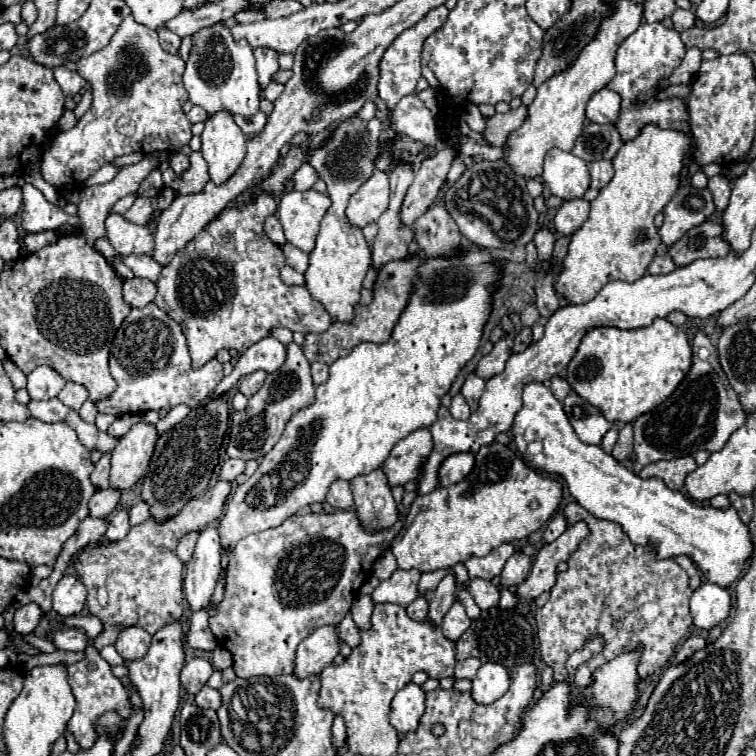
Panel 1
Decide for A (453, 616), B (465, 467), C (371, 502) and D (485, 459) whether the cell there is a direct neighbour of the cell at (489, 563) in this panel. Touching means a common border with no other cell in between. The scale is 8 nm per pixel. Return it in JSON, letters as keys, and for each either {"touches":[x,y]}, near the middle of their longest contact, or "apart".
{"A":"apart","B":"apart","C":"apart","D":{"touches":[489,551]}}

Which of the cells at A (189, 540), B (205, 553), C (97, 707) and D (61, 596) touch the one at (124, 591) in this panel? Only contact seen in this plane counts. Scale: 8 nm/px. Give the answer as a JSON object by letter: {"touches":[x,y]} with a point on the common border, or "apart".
{"A":{"touches":[177,545]},"B":{"touches":[182,581]},"C":{"touches":[95,645]},"D":{"touches":[86,591]}}

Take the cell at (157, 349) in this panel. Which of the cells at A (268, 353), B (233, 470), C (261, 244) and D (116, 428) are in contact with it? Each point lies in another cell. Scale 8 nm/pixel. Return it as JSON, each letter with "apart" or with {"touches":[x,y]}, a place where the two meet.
{"A":{"touches":[217,385]},"B":"apart","C":{"touches":[183,334]},"D":{"touches":[128,413]}}

